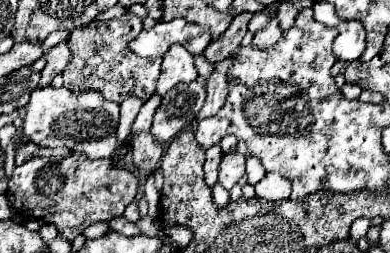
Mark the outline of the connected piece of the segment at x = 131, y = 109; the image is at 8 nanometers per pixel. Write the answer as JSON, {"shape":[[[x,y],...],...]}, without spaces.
{"shape":[[[133,93],[127,95],[127,97],[121,101],[121,117],[119,117],[119,131],[117,131],[121,143],[125,143],[129,131],[131,131],[131,123],[135,121],[135,117],[137,117],[141,105],[143,105],[143,99],[135,97]]]}

